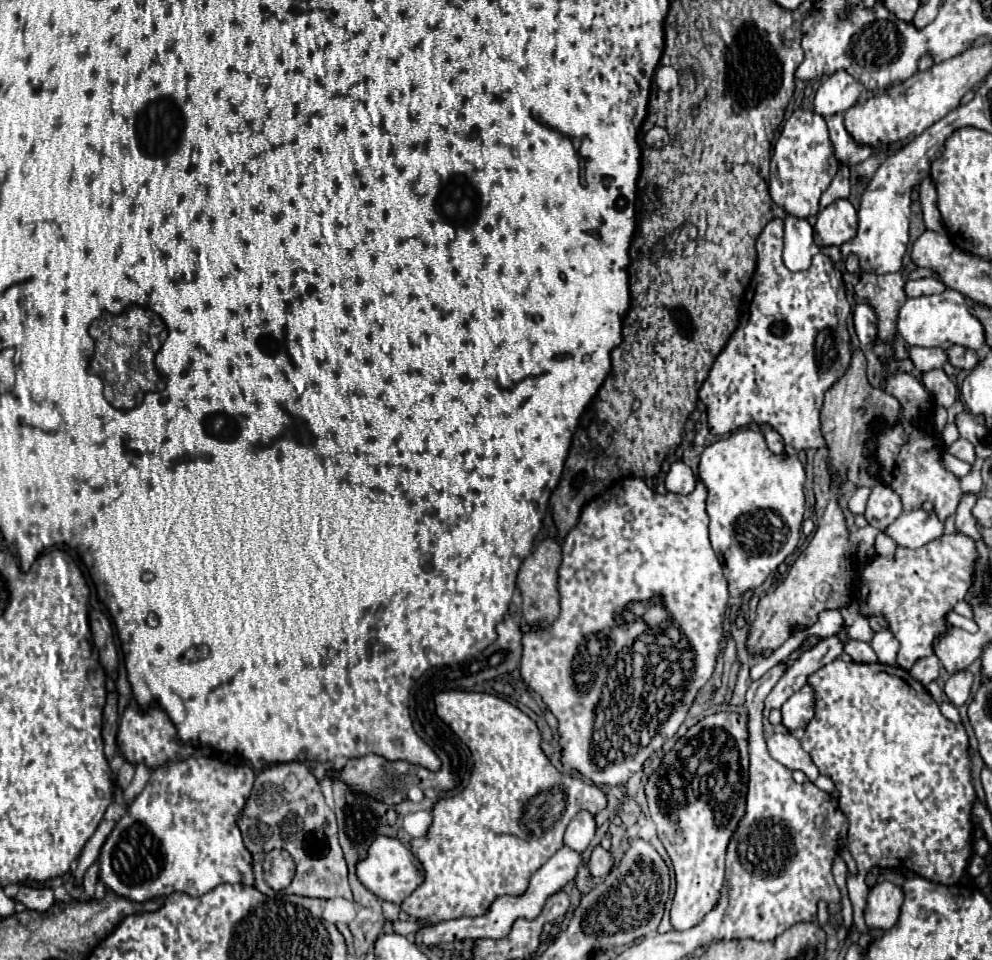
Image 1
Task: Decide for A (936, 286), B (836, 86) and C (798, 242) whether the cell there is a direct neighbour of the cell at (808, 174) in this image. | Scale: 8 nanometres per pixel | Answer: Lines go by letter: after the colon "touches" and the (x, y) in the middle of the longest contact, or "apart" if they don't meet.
A: apart
B: touches (817, 113)
C: touches (798, 216)

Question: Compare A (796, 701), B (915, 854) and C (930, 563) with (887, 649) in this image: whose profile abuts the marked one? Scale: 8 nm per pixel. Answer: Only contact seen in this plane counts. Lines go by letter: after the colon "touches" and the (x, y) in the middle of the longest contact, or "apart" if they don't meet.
A: apart
B: touches (886, 664)
C: touches (898, 643)

